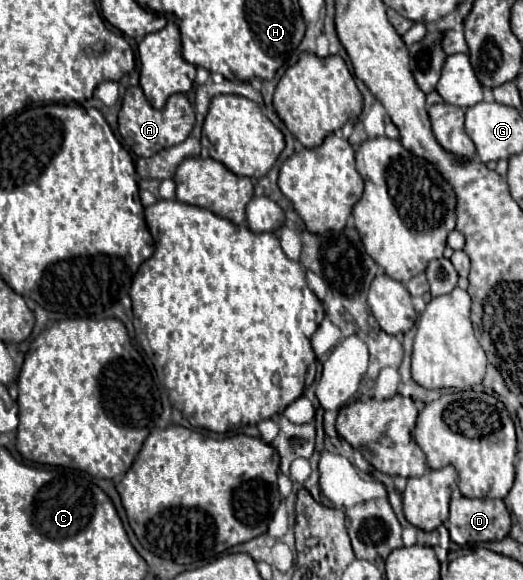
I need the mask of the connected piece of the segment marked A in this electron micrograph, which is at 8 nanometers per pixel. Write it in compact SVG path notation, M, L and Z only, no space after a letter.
M128 88L124 98L122 98L122 108L118 114L118 130L124 138L124 144L136 154L136 156L154 156L156 152L160 152L162 148L180 144L188 138L192 126L194 126L194 108L188 102L188 98L184 94L172 94L166 102L166 106L162 110L154 110L146 98L144 92L140 88Z

